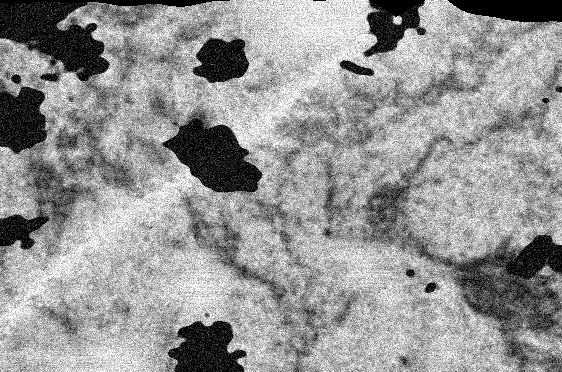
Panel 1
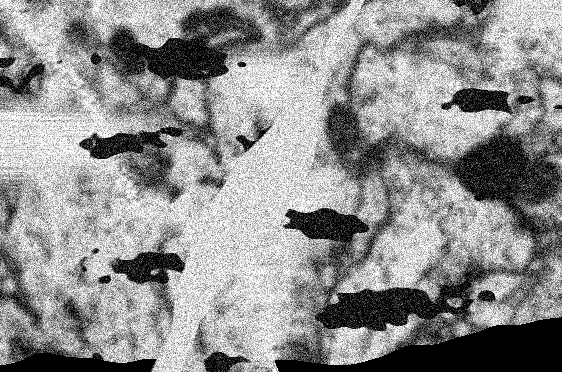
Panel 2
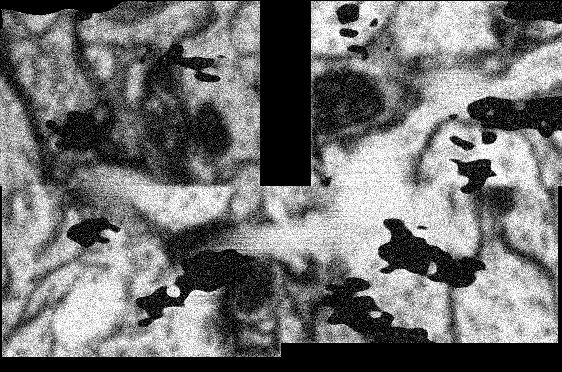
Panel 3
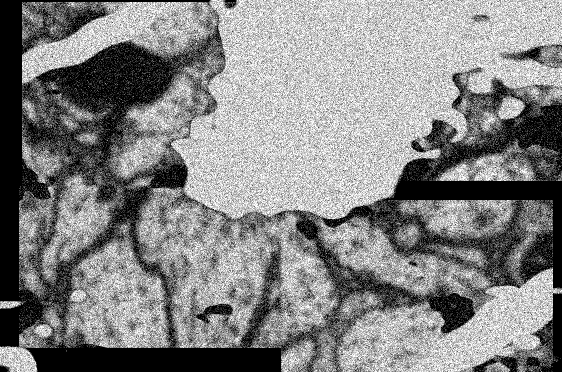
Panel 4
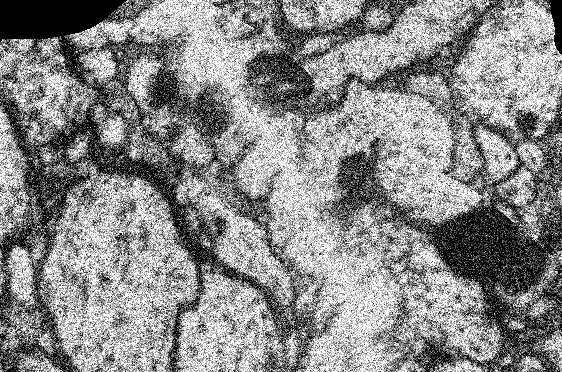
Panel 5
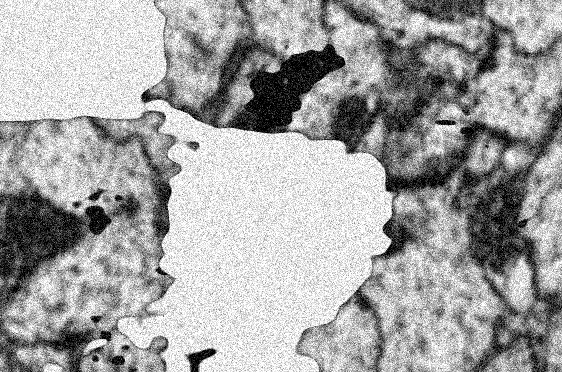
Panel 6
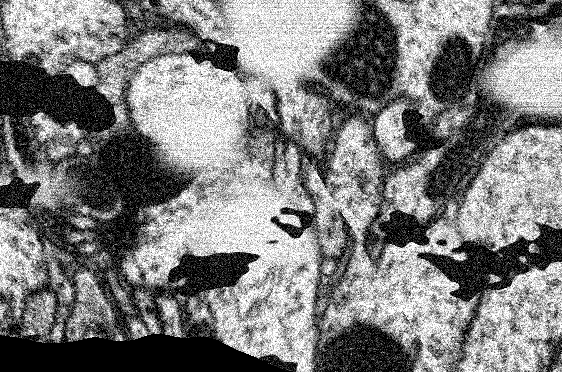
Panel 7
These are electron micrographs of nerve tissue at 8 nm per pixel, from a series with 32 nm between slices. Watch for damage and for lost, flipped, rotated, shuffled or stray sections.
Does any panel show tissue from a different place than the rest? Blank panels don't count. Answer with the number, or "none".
none

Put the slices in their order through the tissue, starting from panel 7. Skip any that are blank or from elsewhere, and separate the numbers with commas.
7, 3, 4, 5, 2, 1, 6

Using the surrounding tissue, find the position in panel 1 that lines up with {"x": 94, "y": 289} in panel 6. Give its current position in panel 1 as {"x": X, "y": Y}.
{"x": 441, "y": 330}

